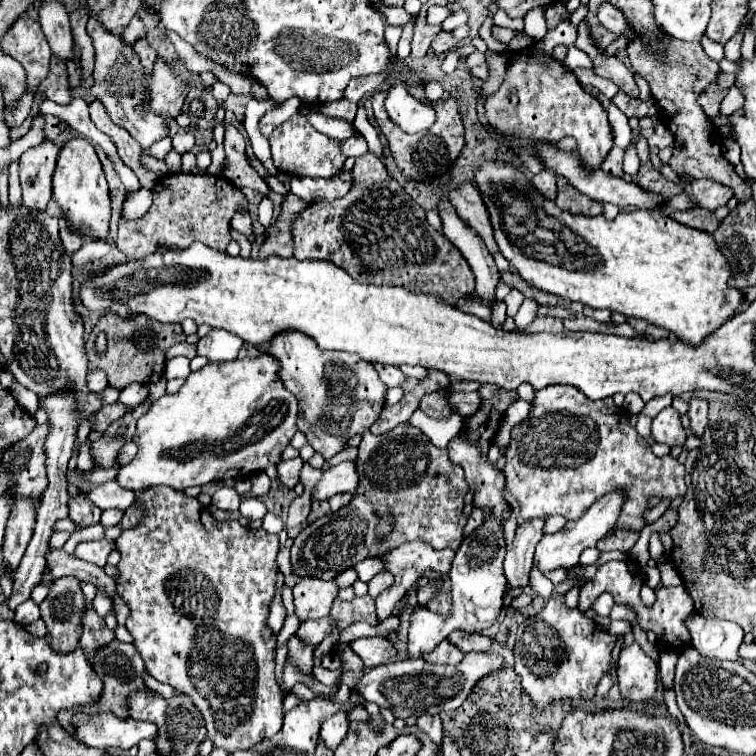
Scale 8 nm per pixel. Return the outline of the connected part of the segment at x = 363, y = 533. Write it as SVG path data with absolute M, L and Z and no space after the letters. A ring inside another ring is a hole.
M398 425L384 435L366 431L358 447L356 471L360 483L352 503L338 509L334 515L316 519L294 539L290 563L298 577L314 575L316 579L334 579L358 561L384 555L414 539L424 539L434 549L460 547L468 521L462 513L462 497L468 491L464 471L450 463L446 449L438 449L426 441L426 435L420 429ZM384 511L394 511L396 523L390 537L378 543L374 539L374 527Z

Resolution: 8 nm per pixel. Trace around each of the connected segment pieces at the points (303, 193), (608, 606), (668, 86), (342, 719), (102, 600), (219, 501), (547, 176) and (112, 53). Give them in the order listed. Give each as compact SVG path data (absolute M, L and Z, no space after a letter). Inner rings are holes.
M340 171L338 175L330 179L314 179L314 177L304 177L304 179L292 179L290 181L290 191L304 199L306 203L316 203L316 201L334 201L344 197L352 189L352 171Z
M604 593L600 595L600 599L594 603L594 611L600 613L600 615L607 617L614 605L615 601L609 593Z
M648 35L634 37L626 47L628 59L632 63L632 69L642 75L652 91L652 97L658 105L658 109L664 111L668 129L674 135L672 145L672 159L670 167L676 173L688 173L694 179L714 179L722 185L728 185L734 189L734 197L738 201L746 201L752 197L752 187L744 179L740 179L734 171L734 165L726 161L722 155L722 141L716 137L716 127L712 121L704 115L704 111L698 105L698 95L708 89L710 83L716 81L718 63L712 61L700 43L684 43L668 39L668 43L662 43L658 39L650 39Z
M336 713L332 715L332 719L326 719L320 727L320 741L330 749L336 751L336 747L342 743L344 735L346 735L346 727L348 727L348 719L346 713Z
M96 591L96 597L94 597L94 601L92 601L92 607L98 611L100 617L106 617L106 613L112 609L112 603L104 593Z
M222 485L214 495L212 495L212 505L218 507L220 511L238 511L240 497L232 487Z
M542 169L538 175L532 179L534 187L548 199L556 199L556 175L548 169Z
M94 15L88 19L86 31L92 37L94 53L96 53L94 71L92 71L94 85L92 87L84 87L84 85L70 87L72 97L84 99L88 105L94 101L100 101L104 105L108 117L112 119L112 123L116 123L118 127L124 127L142 145L142 149L150 149L152 143L156 143L168 135L168 125L160 115L150 111L150 107L146 105L146 97L148 97L146 95L146 77L140 67L138 55L134 55L132 43L124 43L124 39L120 35L106 31L102 27L102 23L98 23L98 19L94 19ZM138 105L144 105L142 113L136 111Z

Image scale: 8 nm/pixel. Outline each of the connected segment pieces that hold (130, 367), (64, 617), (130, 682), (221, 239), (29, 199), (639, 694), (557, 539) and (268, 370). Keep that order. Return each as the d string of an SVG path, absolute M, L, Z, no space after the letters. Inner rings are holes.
M104 313L96 327L90 333L90 339L86 341L86 353L90 357L90 367L100 367L108 375L108 387L124 389L128 383L138 381L144 385L156 383L164 375L164 353L176 343L186 341L186 335L182 333L182 327L178 323L158 323L144 315L132 317L128 321L118 319L118 315ZM98 333L106 333L108 349L104 355L98 355L94 351L94 339Z
M62 577L50 585L48 597L40 603L42 619L48 627L46 641L54 651L74 651L82 627L80 615L86 609L84 593L76 577Z
M114 639L96 651L90 665L104 683L102 699L98 699L98 705L94 705L94 709L96 711L112 711L118 717L128 717L128 707L126 707L128 693L136 691L136 689L146 689L146 685L142 681L142 675L146 673L146 669L144 669L144 661L138 655L136 647L132 643L120 643Z
M170 173L154 187L154 203L144 217L136 221L120 221L116 247L132 261L144 259L160 245L188 247L192 241L200 241L216 251L224 251L232 241L230 219L238 207L246 209L248 201L242 191L224 177Z
M46 139L42 145L36 145L22 153L20 157L20 185L22 201L28 209L44 211L52 197L52 175L56 167L60 147Z
M638 643L622 647L616 675L622 695L630 701L652 699L658 687L658 665L640 649Z
M610 491L610 495L602 495L602 499L598 499L598 503L592 503L590 511L586 511L586 515L582 515L582 519L568 521L564 525L564 529L554 533L554 535L544 535L538 543L538 547L536 547L534 565L540 567L542 573L552 571L556 567L578 565L580 553L588 547L594 547L608 531L612 531L616 527L616 521L618 521L618 515L622 511L624 499L626 499L626 495L622 495L622 491Z
M270 355L256 359L236 359L230 363L208 363L196 373L190 373L178 393L160 397L136 425L136 457L120 467L118 483L130 491L164 485L174 491L184 491L192 485L206 485L210 481L246 479L268 465L278 465L284 447L296 433L298 403L294 395L284 389L276 375L278 361Z

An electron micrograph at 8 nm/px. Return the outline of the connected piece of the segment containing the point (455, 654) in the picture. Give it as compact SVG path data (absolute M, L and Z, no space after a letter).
M448 641L438 643L438 647L434 647L434 651L422 655L422 659L428 659L430 663L452 663L452 665L460 663L462 657L464 657L464 653Z

